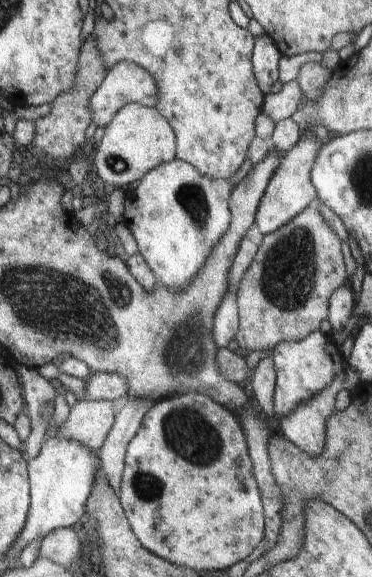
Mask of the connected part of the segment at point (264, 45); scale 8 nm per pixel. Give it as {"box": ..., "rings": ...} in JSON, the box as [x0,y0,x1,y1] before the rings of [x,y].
{"box":[251,33,281,92],"rings":[[[266,33],[253,37],[253,49],[251,52],[252,72],[258,85],[263,92],[277,80],[278,58],[281,54]]]}

